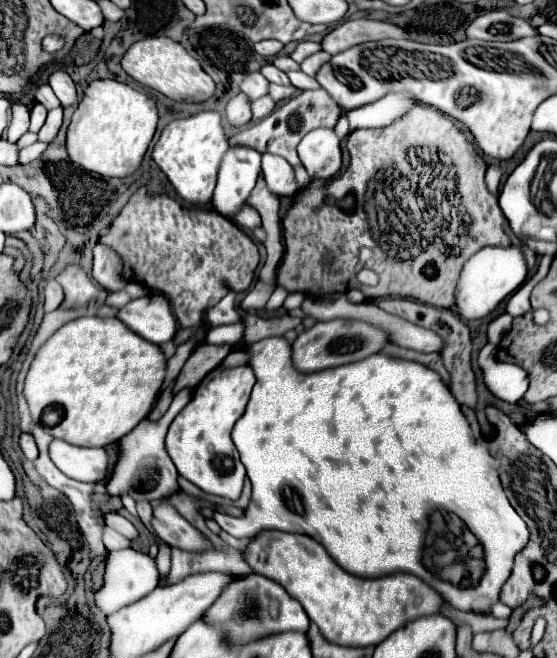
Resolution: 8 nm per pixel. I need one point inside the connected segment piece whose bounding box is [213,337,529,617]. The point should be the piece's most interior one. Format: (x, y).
(353, 456)

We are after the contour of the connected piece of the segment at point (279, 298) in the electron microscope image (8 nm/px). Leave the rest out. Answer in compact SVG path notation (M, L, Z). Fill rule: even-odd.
M275 287L275 291L271 293L271 297L269 297L267 305L265 305L265 311L277 311L283 305L285 297L287 297L287 291L283 287Z

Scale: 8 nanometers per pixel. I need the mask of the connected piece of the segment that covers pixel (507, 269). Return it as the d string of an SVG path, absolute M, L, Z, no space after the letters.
M511 245L507 249L503 247L485 247L481 251L477 251L463 267L459 283L457 283L457 307L497 307L507 295L511 295L513 291L517 291L521 287L521 283L527 277L527 265L525 265L525 257L521 253L521 249L517 245Z

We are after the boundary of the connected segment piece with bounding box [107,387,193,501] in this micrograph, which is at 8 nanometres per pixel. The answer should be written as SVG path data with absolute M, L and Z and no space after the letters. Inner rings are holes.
M187 387L181 393L177 393L171 407L157 423L145 419L129 435L125 435L121 439L121 457L119 457L119 463L115 465L115 471L107 483L107 489L111 495L119 495L119 497L131 495L135 501L143 501L143 499L153 501L153 499L171 497L181 491L179 483L177 483L179 473L177 473L171 457L165 451L165 435L167 435L167 429L169 429L171 421L175 419L175 415L189 403L191 391L193 389Z

